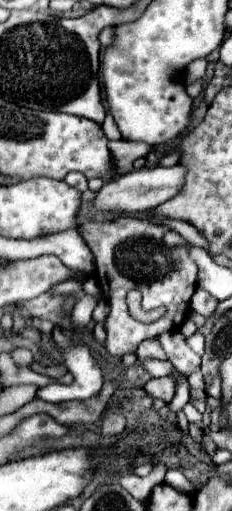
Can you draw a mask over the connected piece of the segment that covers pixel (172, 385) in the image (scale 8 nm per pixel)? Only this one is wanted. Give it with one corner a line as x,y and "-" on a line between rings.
165,376
165,378
151,378
145,384
145,392
153,398
161,398
165,402
173,400
175,396
175,388
177,388
177,380
173,376

